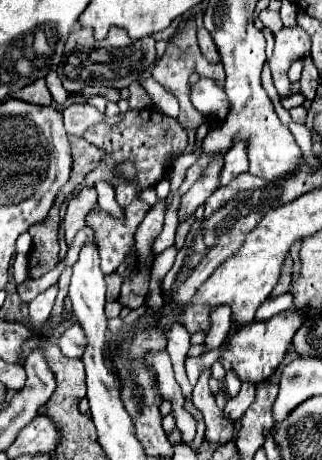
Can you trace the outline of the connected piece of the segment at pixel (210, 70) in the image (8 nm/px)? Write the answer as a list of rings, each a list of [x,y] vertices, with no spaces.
[[[189,19],[185,29],[171,41],[171,45],[167,47],[165,55],[161,57],[161,61],[157,61],[157,65],[153,67],[153,79],[157,83],[161,83],[161,87],[165,87],[165,91],[169,91],[171,95],[177,97],[179,105],[181,105],[181,113],[179,113],[179,123],[185,127],[185,129],[199,129],[199,125],[207,125],[207,129],[211,131],[213,127],[219,125],[219,119],[211,117],[211,115],[203,115],[199,113],[193,103],[191,103],[191,83],[189,83],[189,77],[191,73],[197,73],[199,77],[209,77],[213,81],[217,81],[219,87],[223,87],[225,83],[225,71],[223,71],[223,65],[221,63],[209,63],[201,51],[199,51],[199,45],[197,45],[197,27],[195,27],[195,21]]]

